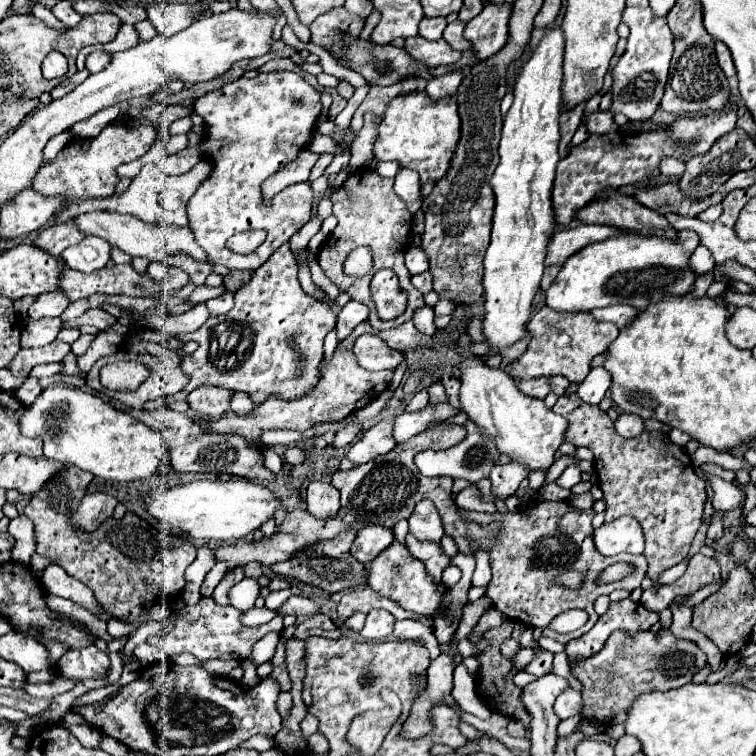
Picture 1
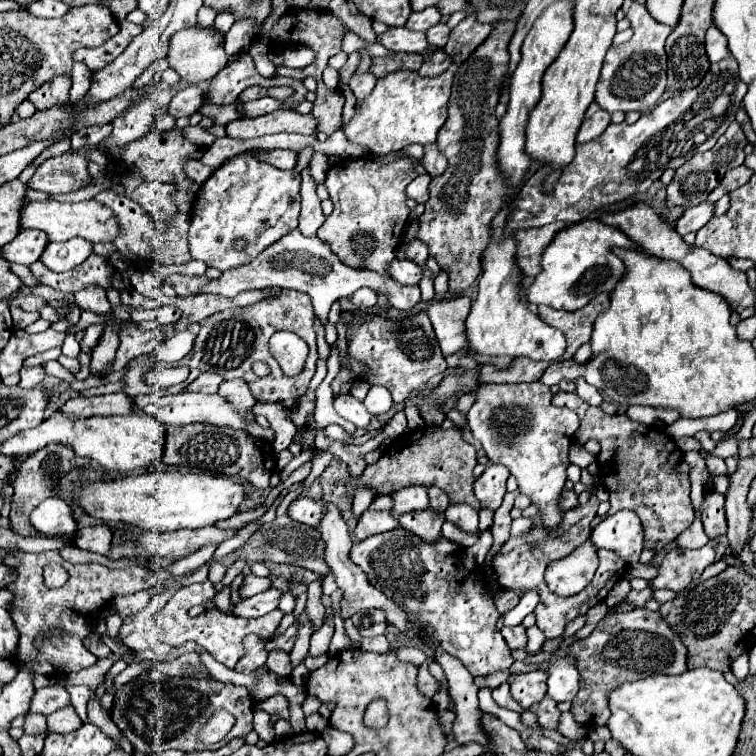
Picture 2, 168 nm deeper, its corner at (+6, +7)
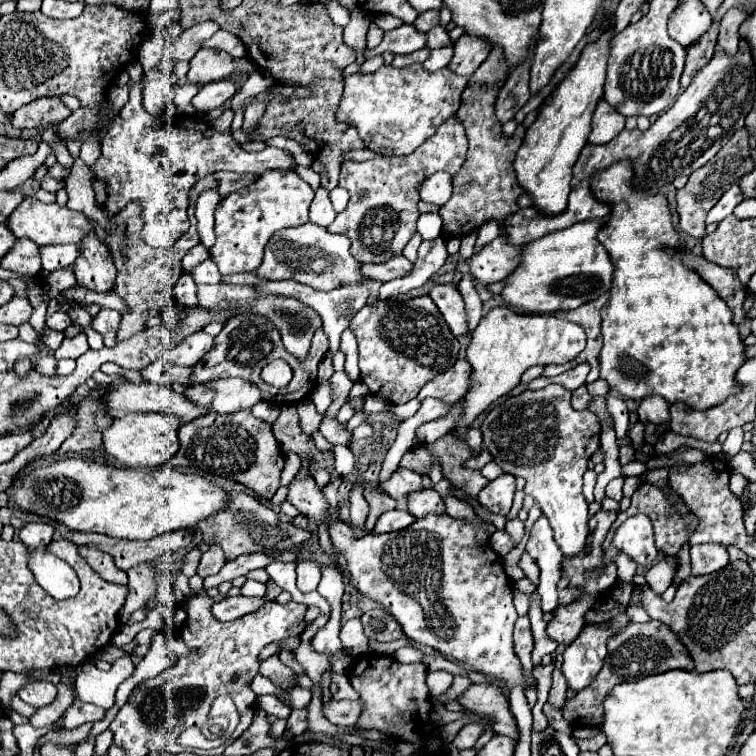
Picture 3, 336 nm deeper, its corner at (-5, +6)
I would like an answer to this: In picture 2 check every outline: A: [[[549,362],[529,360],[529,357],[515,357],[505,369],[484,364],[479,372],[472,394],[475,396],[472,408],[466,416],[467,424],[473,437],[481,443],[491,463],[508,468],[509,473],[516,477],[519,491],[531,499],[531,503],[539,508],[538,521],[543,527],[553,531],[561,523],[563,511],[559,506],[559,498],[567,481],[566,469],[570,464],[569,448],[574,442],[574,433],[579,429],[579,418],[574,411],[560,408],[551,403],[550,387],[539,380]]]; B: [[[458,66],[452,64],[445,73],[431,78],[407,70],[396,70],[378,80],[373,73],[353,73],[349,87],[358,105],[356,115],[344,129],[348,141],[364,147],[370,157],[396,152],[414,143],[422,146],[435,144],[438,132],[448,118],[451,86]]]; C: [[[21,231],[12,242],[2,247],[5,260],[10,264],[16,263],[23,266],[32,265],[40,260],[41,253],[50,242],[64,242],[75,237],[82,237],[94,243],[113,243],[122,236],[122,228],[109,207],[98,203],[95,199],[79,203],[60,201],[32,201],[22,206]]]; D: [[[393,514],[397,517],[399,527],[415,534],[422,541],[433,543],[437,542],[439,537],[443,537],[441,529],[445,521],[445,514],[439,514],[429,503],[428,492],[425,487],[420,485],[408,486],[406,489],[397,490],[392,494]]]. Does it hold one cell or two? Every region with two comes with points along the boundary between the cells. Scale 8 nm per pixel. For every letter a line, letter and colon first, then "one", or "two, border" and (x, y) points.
A: two, border (539, 380), (499, 383), (477, 381)
B: two, border (377, 80), (368, 95), (358, 105)
C: two, border (21, 228), (38, 228), (51, 241)
D: two, border (430, 507), (404, 512), (397, 517)

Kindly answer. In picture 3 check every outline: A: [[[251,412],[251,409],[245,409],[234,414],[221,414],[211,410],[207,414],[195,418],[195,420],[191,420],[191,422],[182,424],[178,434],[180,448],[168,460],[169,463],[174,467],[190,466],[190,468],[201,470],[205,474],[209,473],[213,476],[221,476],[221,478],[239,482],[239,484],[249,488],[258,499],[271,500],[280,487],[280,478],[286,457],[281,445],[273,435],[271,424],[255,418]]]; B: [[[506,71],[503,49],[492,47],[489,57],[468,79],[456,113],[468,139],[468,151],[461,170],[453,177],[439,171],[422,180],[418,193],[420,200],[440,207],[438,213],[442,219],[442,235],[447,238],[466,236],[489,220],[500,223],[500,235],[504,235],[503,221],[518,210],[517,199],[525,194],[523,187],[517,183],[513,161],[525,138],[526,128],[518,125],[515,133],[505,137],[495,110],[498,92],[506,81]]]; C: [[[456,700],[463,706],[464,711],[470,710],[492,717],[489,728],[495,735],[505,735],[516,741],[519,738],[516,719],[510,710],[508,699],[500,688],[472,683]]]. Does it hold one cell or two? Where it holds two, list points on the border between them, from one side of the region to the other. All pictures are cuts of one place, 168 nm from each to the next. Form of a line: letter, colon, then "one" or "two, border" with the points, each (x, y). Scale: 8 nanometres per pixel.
A: one
B: two, border (452, 177), (450, 179), (451, 195), (439, 206)
C: one

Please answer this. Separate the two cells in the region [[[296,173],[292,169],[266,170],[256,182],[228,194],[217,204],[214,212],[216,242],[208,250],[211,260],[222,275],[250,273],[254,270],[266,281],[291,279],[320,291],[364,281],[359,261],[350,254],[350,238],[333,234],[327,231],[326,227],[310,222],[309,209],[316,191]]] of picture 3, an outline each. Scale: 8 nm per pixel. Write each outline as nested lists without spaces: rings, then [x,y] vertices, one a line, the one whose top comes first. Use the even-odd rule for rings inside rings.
[[[292,169],[266,170],[256,182],[228,194],[217,204],[216,242],[208,252],[222,275],[256,271],[263,262],[265,245],[277,230],[310,221],[310,204],[316,191],[296,173]]]
[[[308,221],[302,226],[277,230],[265,245],[263,262],[256,272],[266,281],[291,279],[320,291],[356,284],[364,281],[364,278],[359,261],[350,254],[350,247],[350,238],[347,236],[333,234],[326,227]]]

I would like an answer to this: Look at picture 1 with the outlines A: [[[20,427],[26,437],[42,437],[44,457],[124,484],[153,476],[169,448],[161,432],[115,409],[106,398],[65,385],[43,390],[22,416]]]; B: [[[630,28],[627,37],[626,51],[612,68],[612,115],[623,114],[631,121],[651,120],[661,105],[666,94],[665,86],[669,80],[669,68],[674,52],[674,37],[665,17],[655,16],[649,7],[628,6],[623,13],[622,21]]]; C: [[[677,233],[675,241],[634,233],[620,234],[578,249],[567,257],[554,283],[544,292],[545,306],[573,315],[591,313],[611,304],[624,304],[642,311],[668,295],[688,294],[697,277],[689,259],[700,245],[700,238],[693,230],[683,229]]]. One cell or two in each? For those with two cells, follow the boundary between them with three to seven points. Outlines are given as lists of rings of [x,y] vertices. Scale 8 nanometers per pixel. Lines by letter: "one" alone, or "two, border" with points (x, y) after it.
A: one
B: one
C: one

